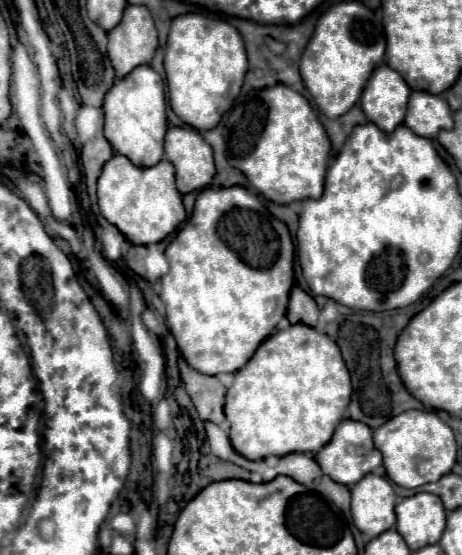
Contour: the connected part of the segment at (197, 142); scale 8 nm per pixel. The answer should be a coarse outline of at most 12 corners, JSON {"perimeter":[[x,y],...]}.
{"perimeter":[[190,126],[170,127],[166,159],[182,195],[210,185],[212,147]]}

